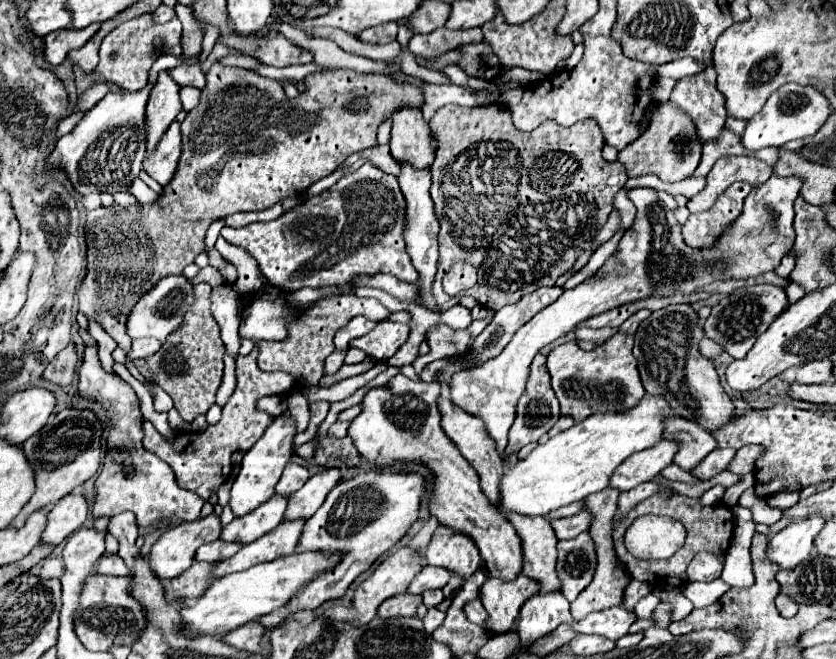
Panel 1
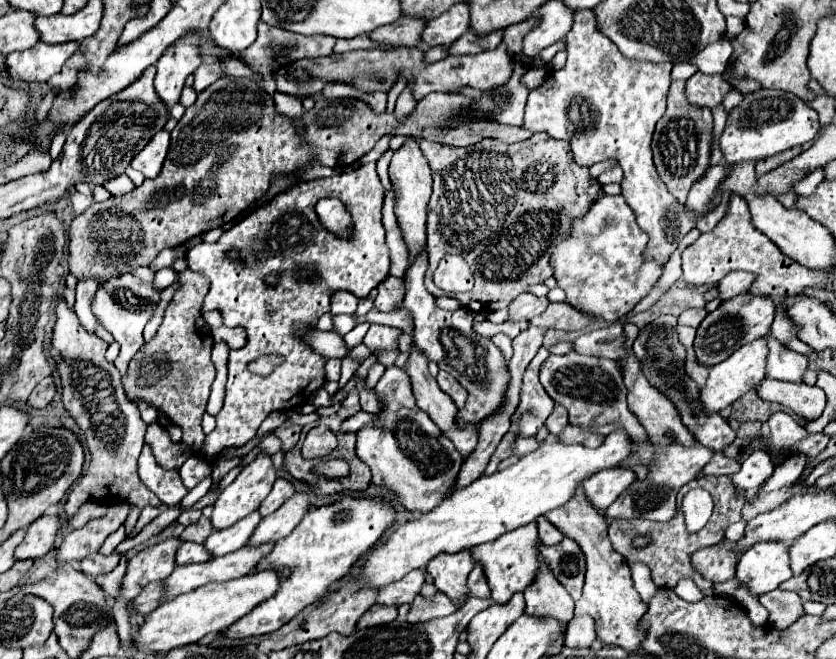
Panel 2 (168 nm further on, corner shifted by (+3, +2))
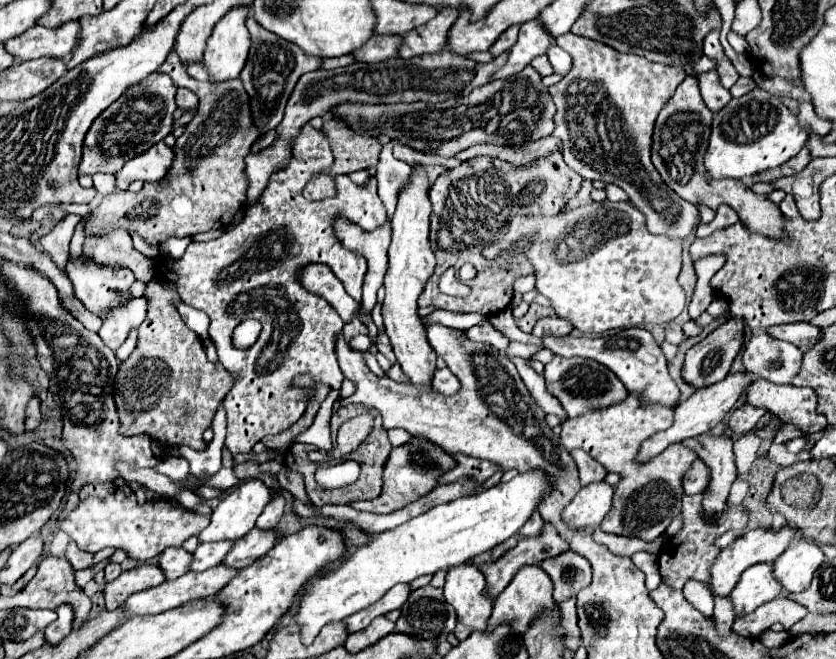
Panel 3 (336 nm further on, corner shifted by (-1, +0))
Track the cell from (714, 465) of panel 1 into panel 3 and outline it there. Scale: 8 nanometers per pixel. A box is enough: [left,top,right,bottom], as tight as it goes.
[562,393,696,541]

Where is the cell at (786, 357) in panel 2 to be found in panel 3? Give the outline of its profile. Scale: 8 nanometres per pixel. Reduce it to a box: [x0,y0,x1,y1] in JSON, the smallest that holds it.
[742,333,802,383]

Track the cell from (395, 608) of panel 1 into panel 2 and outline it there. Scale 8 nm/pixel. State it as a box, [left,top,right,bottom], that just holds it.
[358,605,398,629]

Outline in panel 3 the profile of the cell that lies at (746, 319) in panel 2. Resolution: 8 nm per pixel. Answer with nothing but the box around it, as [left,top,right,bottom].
[682,319,744,389]

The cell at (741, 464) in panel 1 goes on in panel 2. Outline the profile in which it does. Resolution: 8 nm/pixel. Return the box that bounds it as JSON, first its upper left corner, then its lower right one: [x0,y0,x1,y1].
[700,453,740,475]

